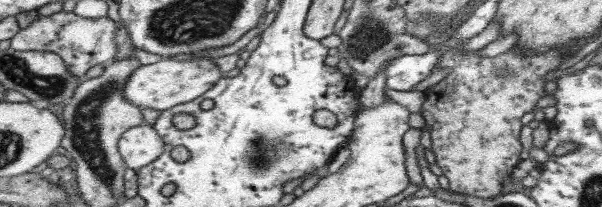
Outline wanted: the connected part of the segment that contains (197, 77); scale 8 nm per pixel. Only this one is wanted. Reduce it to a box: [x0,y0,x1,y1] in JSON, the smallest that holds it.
[123,57,221,111]

